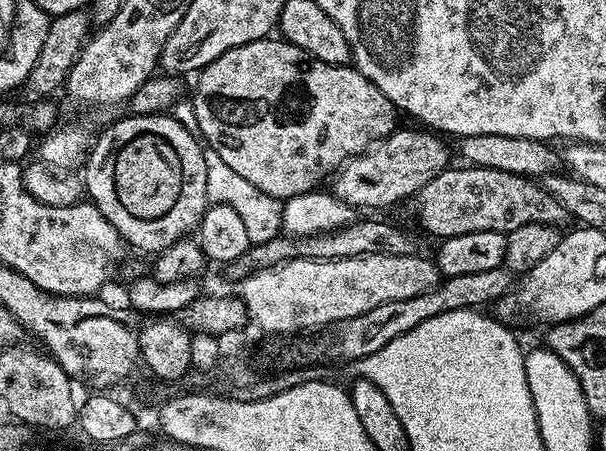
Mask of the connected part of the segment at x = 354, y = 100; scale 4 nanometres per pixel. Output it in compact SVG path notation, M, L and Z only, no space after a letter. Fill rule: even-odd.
M282 37L238 45L206 65L195 79L196 92L190 96L190 102L203 142L218 153L234 173L246 177L246 181L262 189L262 193L281 201L319 188L319 183L339 171L347 160L367 151L398 127L398 112L386 93L362 77L355 66L339 67L318 61L318 57L306 54Z

